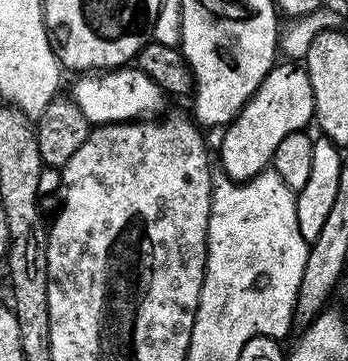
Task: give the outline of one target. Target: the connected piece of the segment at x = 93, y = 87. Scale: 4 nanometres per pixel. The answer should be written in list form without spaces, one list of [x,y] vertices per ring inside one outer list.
[[[137,68],[86,72],[75,78],[78,79],[75,80],[72,91],[74,103],[91,124],[146,120],[157,115],[154,113],[168,101],[163,90],[144,71]]]

